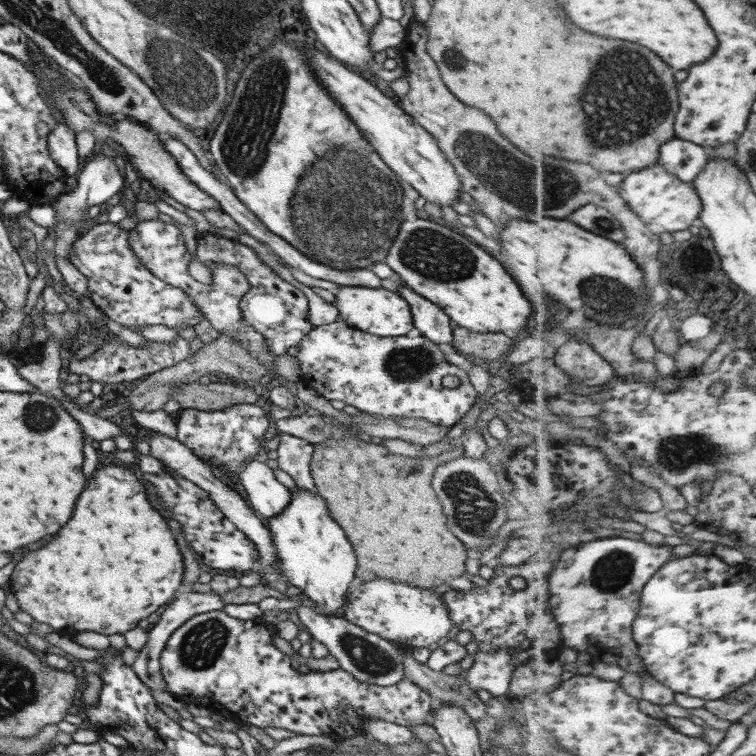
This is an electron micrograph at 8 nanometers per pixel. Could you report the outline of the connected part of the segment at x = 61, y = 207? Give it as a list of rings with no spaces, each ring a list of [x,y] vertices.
[[[98,151],[90,156],[81,165],[82,169],[78,173],[78,189],[70,192],[62,192],[54,201],[52,201],[52,208],[56,210],[56,225],[49,230],[50,234],[54,234],[56,239],[54,240],[55,256],[62,256],[62,258],[68,258],[70,252],[72,252],[72,242],[78,240],[84,233],[83,226],[85,222],[90,218],[88,215],[88,208],[90,206],[96,206],[96,204],[103,206],[109,198],[112,198],[116,192],[120,191],[124,186],[124,178],[121,176],[118,168],[115,164],[115,160],[112,157],[108,157]]]

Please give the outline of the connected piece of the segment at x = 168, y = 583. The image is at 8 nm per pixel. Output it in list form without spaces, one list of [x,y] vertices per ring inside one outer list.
[[[123,464],[98,465],[94,478],[88,480],[86,490],[76,502],[74,514],[58,536],[50,540],[50,546],[24,554],[17,562],[9,581],[10,590],[16,596],[19,609],[27,612],[35,621],[49,624],[61,633],[74,635],[83,631],[98,634],[124,634],[138,627],[138,622],[170,602],[178,590],[183,589],[184,560],[172,538],[168,524],[150,504],[147,490],[130,467]]]

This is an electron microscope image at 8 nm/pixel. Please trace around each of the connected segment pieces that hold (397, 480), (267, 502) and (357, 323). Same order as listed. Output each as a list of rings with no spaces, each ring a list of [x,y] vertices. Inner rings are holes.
[[[352,438],[330,440],[314,445],[310,461],[312,478],[320,496],[326,498],[330,516],[344,528],[346,536],[350,534],[348,540],[358,556],[356,576],[364,580],[392,578],[425,589],[465,576],[464,562],[470,554],[446,528],[442,504],[430,486],[440,459],[394,456],[382,446],[358,442],[356,448]],[[366,466],[374,466],[374,474]],[[324,474],[328,476],[326,496],[322,492]]]
[[[252,461],[239,473],[240,482],[248,494],[252,509],[266,519],[279,516],[292,500],[291,492],[274,476],[264,462]]]
[[[340,286],[335,295],[334,304],[340,313],[340,319],[343,319],[354,329],[360,329],[376,336],[404,336],[414,327],[408,302],[383,287]]]

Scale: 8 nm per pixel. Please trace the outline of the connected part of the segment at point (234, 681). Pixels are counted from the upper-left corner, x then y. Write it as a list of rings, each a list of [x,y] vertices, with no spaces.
[[[221,610],[192,616],[178,630],[172,632],[160,654],[159,661],[166,690],[177,695],[185,704],[203,706],[210,712],[216,710],[241,725],[253,724],[263,729],[268,726],[280,727],[302,735],[350,738],[364,731],[364,719],[380,719],[408,727],[426,723],[426,715],[430,712],[433,701],[430,694],[416,683],[403,678],[392,686],[376,686],[360,682],[350,672],[340,668],[300,673],[292,668],[292,658],[274,646],[274,634],[274,627],[261,618],[239,620]]]

